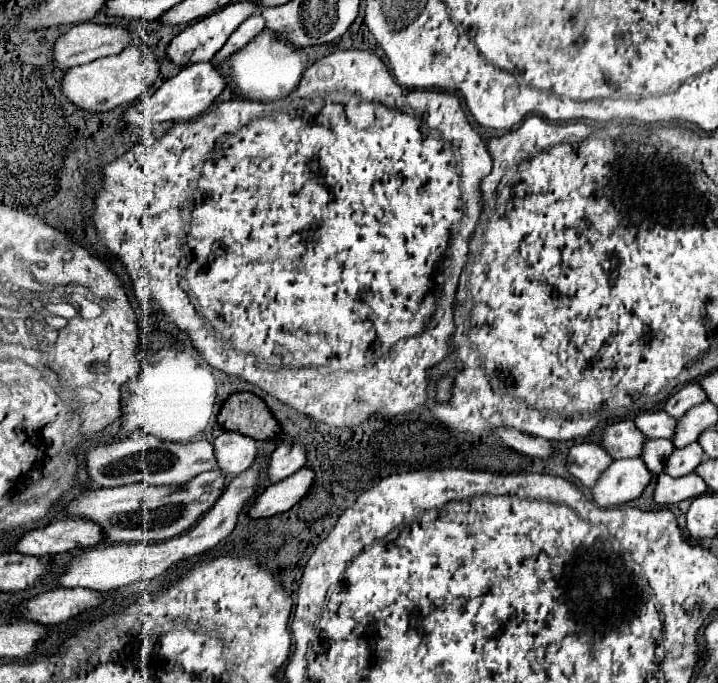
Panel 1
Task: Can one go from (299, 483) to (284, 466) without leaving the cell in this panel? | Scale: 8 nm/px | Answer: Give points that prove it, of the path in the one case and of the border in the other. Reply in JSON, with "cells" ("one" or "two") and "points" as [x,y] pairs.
{"cells":"two","points":[[266,484],[277,484],[305,467]]}

